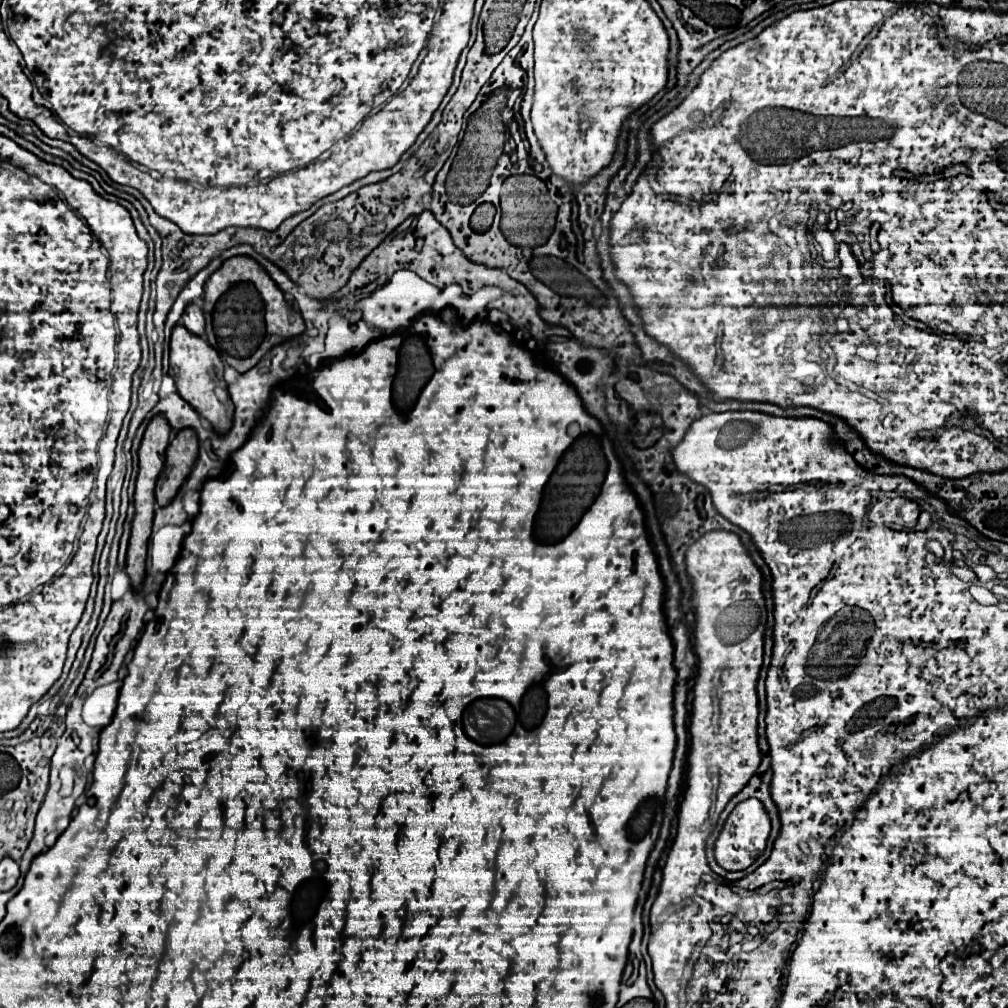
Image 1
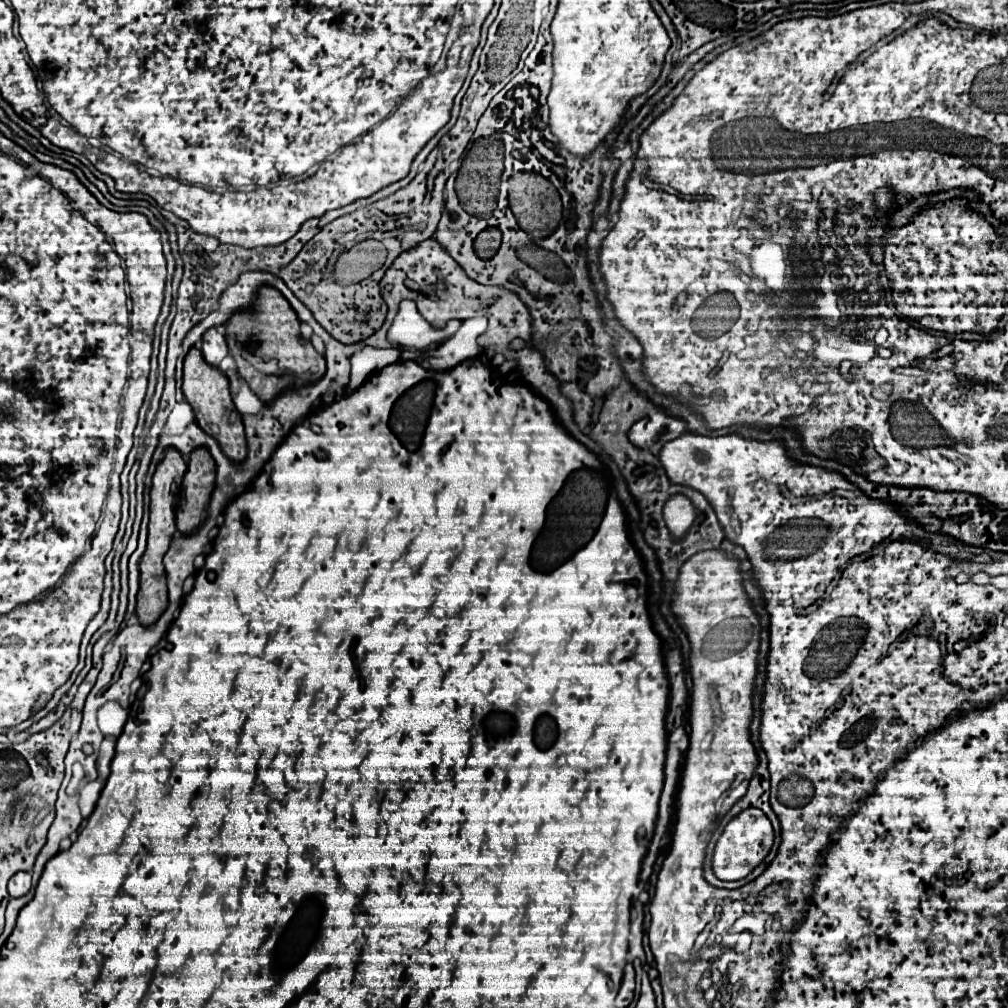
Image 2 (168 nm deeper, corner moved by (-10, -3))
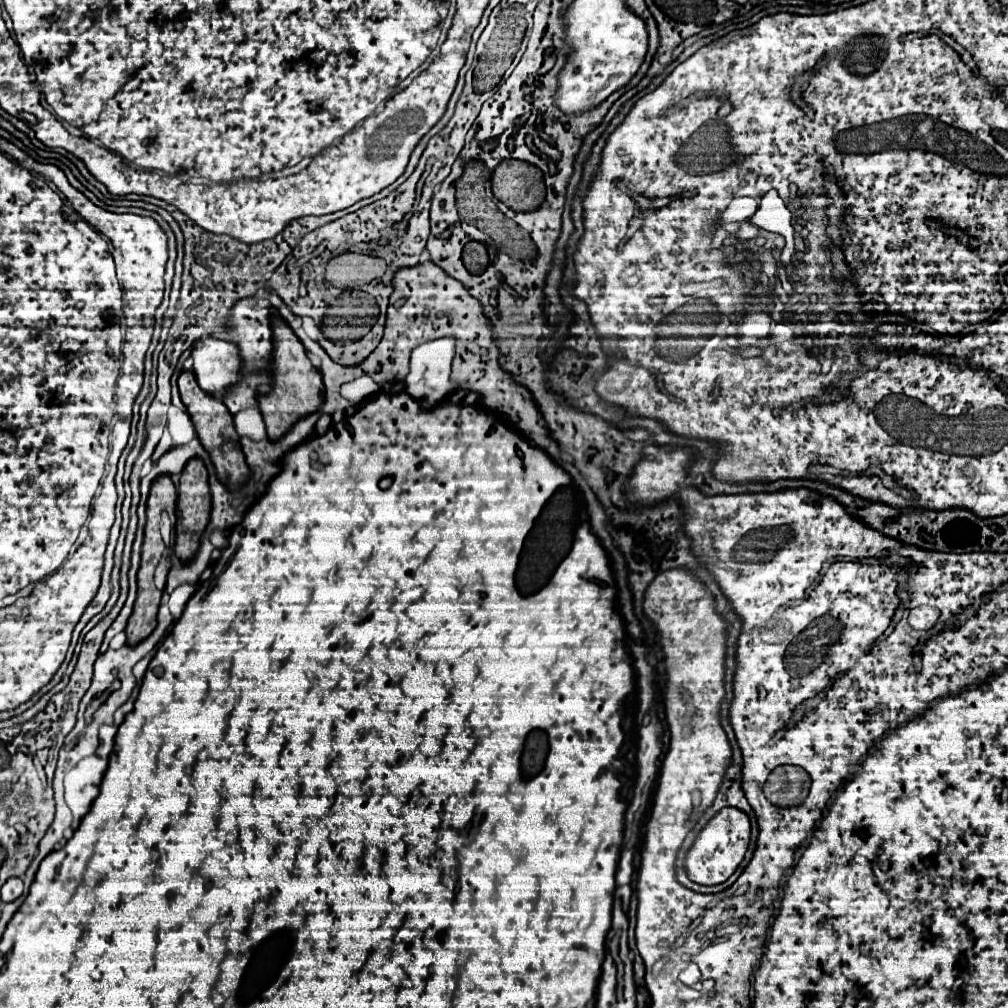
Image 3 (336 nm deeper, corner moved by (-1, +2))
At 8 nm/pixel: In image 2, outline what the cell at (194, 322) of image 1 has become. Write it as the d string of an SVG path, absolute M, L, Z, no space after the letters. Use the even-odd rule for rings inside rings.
M210 327L210 329L202 335L200 349L202 349L204 359L206 359L210 365L214 365L214 367L218 367L220 361L228 355L226 339L224 339L224 335L222 335L216 327Z

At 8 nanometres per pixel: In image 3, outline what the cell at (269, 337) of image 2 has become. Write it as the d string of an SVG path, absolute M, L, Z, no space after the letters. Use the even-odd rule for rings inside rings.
M273 314L273 390L267 396L259 396L259 408L267 426L267 436L277 442L289 432L293 422L317 412L323 404L323 380L321 372L315 370L307 358L307 352L299 338L289 330L289 326Z

